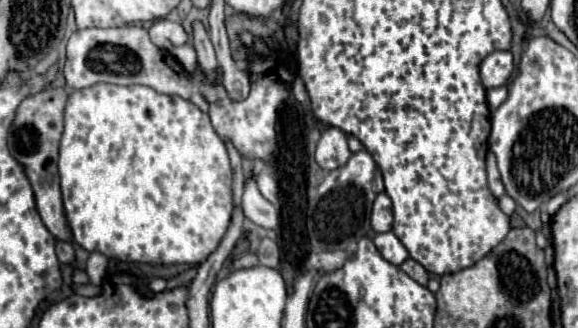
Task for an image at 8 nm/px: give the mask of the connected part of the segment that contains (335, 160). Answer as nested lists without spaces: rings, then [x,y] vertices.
[[[328,126],[322,132],[322,138],[316,146],[316,162],[324,168],[324,170],[334,170],[342,164],[346,164],[346,160],[350,158],[350,148],[346,142],[346,134],[340,128]]]

